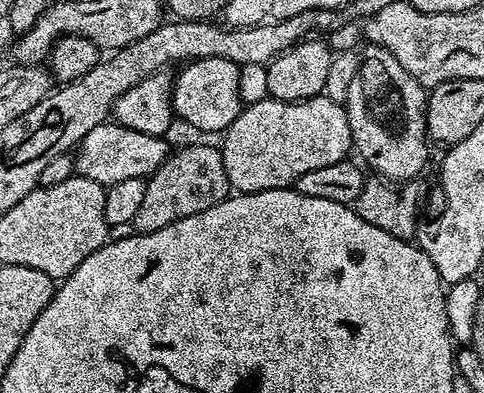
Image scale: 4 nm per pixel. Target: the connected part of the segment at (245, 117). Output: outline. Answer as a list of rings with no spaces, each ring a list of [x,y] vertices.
[[[268,96],[259,102],[244,105],[237,120],[229,124],[222,138],[225,176],[229,176],[232,191],[241,194],[256,194],[266,190],[286,190],[294,187],[295,181],[305,176],[305,172],[314,172],[316,168],[325,168],[329,164],[344,161],[353,150],[351,129],[344,103],[334,102],[326,96],[310,98],[308,102],[282,102]]]

